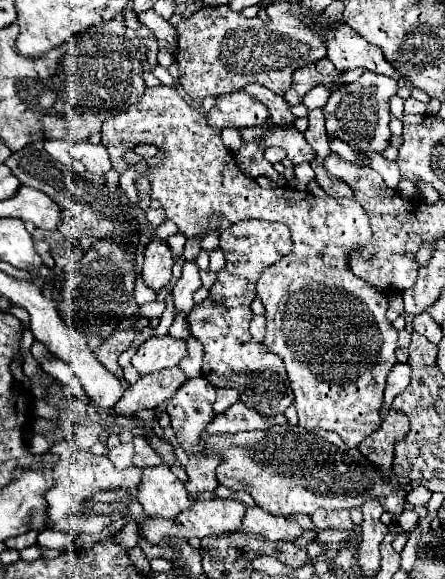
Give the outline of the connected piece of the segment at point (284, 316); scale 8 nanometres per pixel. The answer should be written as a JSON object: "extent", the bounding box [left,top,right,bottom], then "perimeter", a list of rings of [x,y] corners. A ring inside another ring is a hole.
{"extent":[102,87,398,447],"perimeter":[[[176,87],[146,89],[142,99],[124,113],[110,117],[102,125],[102,141],[110,151],[116,171],[126,171],[124,151],[138,143],[154,143],[166,151],[164,165],[146,169],[152,183],[152,199],[158,199],[166,211],[166,217],[174,221],[186,237],[202,235],[208,227],[208,213],[224,213],[230,223],[242,219],[266,219],[280,221],[292,231],[292,253],[278,263],[264,269],[256,283],[256,293],[266,307],[266,339],[264,345],[280,355],[286,363],[290,387],[294,391],[294,407],[298,411],[300,425],[314,425],[324,431],[334,431],[348,447],[358,443],[380,427],[378,407],[384,397],[384,385],[390,369],[396,365],[396,339],[398,331],[386,319],[388,299],[374,285],[348,271],[350,255],[364,247],[372,239],[372,227],[364,207],[356,199],[334,199],[330,195],[314,197],[308,191],[290,187],[262,189],[254,179],[240,173],[232,153],[224,147],[218,127],[208,125],[206,115],[198,111],[200,105],[188,103]]]}

